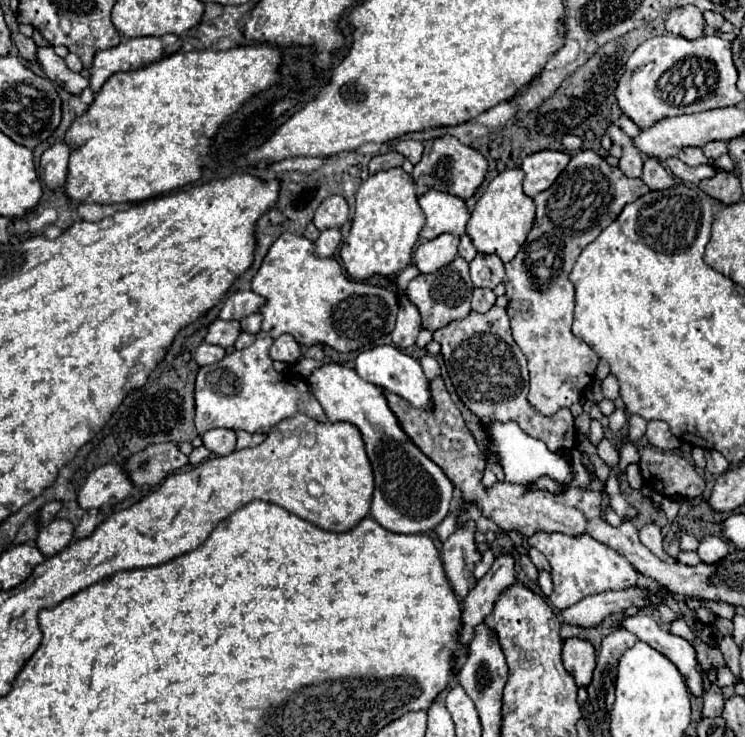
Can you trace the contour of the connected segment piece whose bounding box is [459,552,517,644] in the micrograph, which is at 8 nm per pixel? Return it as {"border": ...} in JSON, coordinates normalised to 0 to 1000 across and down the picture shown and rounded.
{"border":[[[675,749],[664,757],[659,773],[640,790],[640,795],[630,803],[630,809],[619,817],[621,828],[621,852],[616,860],[616,868],[621,874],[630,874],[635,866],[635,855],[651,836],[659,833],[664,814],[670,806],[691,792],[691,754],[683,749]]]}

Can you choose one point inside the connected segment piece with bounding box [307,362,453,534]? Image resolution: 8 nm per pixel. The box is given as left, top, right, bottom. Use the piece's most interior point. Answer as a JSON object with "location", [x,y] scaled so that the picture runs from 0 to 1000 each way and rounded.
{"location":[553,672]}

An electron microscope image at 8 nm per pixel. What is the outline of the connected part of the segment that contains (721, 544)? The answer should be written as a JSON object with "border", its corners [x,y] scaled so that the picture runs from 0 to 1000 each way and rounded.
{"border":[[[946,727],[941,735],[938,735],[938,746],[936,746],[941,763],[946,765],[960,765],[965,763],[970,754],[979,752],[979,738],[965,730],[965,727]]]}

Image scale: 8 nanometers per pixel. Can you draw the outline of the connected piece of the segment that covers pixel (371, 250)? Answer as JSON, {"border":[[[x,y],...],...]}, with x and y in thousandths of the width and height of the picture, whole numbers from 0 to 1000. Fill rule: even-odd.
{"border":[[[522,228],[498,236],[479,258],[474,307],[468,323],[458,334],[458,353],[466,369],[479,380],[503,372],[522,374],[528,383],[552,353],[552,339],[570,304],[565,280],[560,277],[557,247],[541,228]]]}

